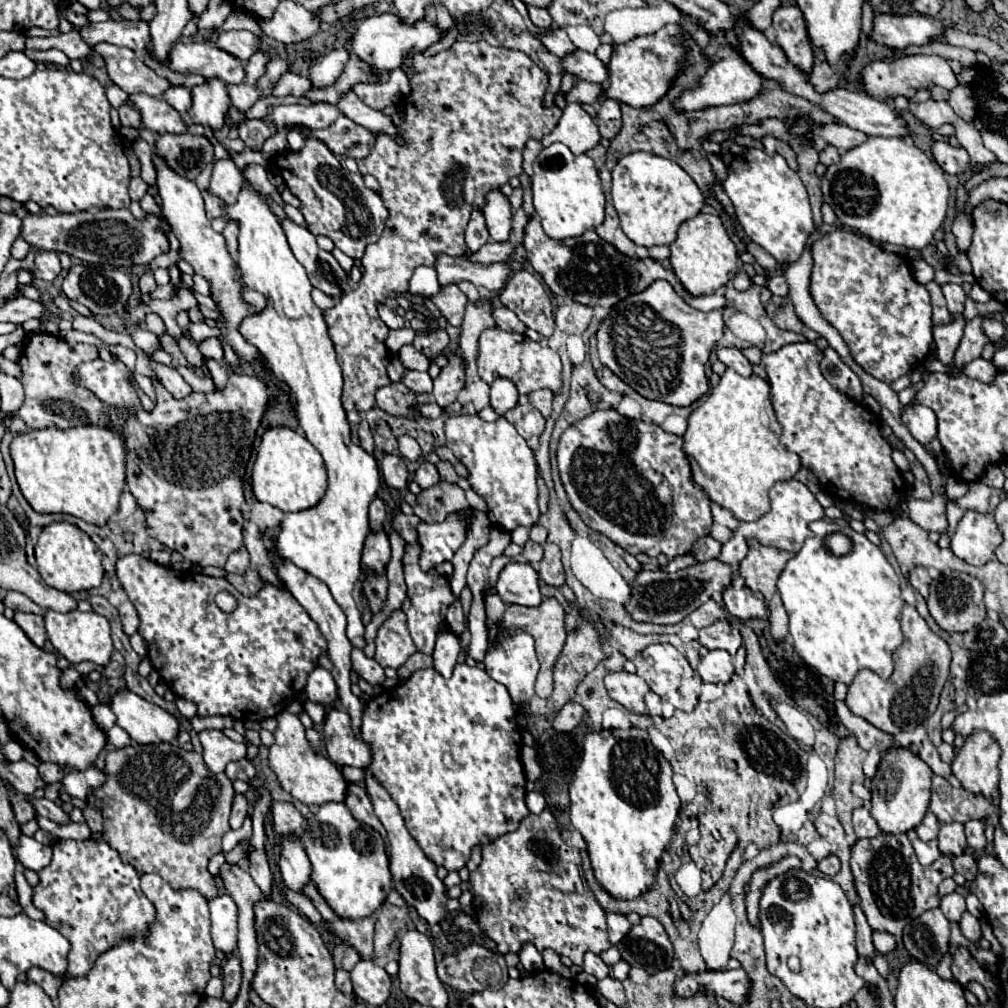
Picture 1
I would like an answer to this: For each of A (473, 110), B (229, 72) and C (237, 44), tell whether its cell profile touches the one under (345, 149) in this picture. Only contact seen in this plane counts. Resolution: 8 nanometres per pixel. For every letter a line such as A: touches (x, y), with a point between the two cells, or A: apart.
A: touches (370, 151)
B: apart
C: apart

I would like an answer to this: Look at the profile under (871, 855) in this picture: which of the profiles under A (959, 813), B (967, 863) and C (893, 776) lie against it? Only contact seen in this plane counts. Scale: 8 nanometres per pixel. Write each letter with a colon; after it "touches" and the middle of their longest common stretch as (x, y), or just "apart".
A: apart
B: touches (952, 866)
C: touches (893, 834)

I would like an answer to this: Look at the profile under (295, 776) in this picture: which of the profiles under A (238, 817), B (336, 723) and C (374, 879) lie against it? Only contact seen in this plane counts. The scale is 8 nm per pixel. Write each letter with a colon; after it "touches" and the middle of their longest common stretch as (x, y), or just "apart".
A: apart
B: touches (330, 759)
C: touches (331, 801)

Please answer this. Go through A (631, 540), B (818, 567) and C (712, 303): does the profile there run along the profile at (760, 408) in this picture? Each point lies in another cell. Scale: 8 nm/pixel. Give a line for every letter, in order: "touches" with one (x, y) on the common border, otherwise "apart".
A: touches (691, 472)
B: apart
C: apart

